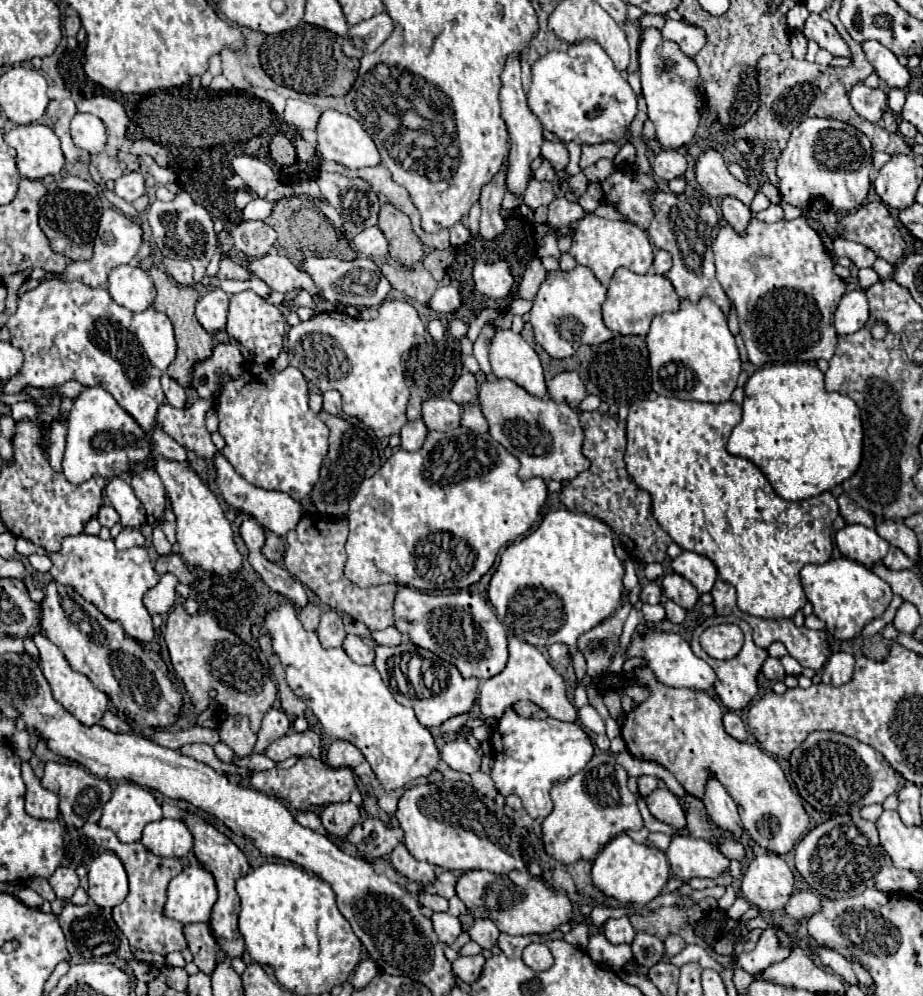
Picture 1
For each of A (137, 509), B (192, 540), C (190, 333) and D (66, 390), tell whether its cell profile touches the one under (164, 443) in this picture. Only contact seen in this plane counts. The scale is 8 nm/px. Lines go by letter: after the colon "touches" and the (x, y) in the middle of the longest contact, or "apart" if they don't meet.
A: apart
B: touches (169, 457)
C: apart
D: touches (150, 443)

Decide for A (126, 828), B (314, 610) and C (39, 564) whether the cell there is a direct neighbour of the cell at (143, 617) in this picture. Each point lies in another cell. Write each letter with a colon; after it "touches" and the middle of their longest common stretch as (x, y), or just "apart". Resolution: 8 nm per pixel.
A: apart
B: apart
C: touches (45, 555)

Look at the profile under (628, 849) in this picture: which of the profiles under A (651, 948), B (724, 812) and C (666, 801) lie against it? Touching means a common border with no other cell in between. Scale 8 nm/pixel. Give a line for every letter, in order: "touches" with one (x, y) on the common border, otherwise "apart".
A: apart
B: apart
C: apart

